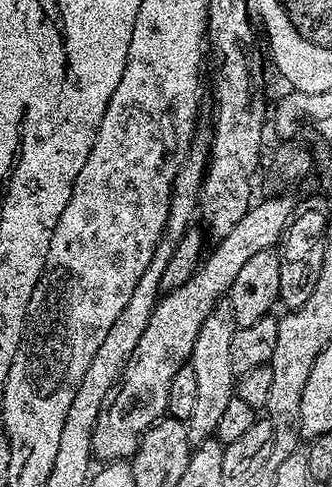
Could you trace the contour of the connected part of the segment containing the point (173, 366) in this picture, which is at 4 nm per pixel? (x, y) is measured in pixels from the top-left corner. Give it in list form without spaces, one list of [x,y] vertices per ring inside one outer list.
[[[289,193],[279,194],[282,194],[279,198],[255,201],[244,212],[244,216],[240,216],[232,232],[213,243],[214,251],[212,246],[203,257],[197,272],[184,284],[180,284],[180,288],[167,290],[159,297],[148,320],[148,328],[144,328],[140,344],[136,344],[134,355],[126,363],[120,385],[92,432],[90,449],[95,459],[102,458],[98,460],[106,462],[133,459],[142,437],[166,414],[172,380],[176,372],[180,372],[180,368],[189,363],[196,336],[200,336],[200,328],[204,320],[208,320],[208,312],[212,312],[214,305],[229,295],[232,280],[236,280],[236,275],[255,252],[275,249],[281,243],[294,216],[296,202],[286,195]]]

